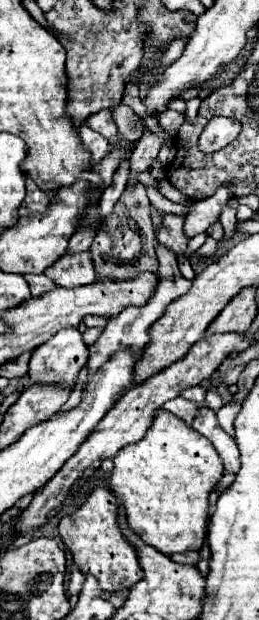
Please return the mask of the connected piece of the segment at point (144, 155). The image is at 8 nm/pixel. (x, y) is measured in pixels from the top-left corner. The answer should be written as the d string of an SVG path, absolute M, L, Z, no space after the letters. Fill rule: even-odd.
M147 131L139 143L135 145L133 153L131 153L131 167L129 167L129 181L127 181L127 189L131 189L137 181L137 175L141 173L149 173L151 171L151 163L157 159L157 153L161 149L161 145L167 141L167 133L155 135L151 131Z

